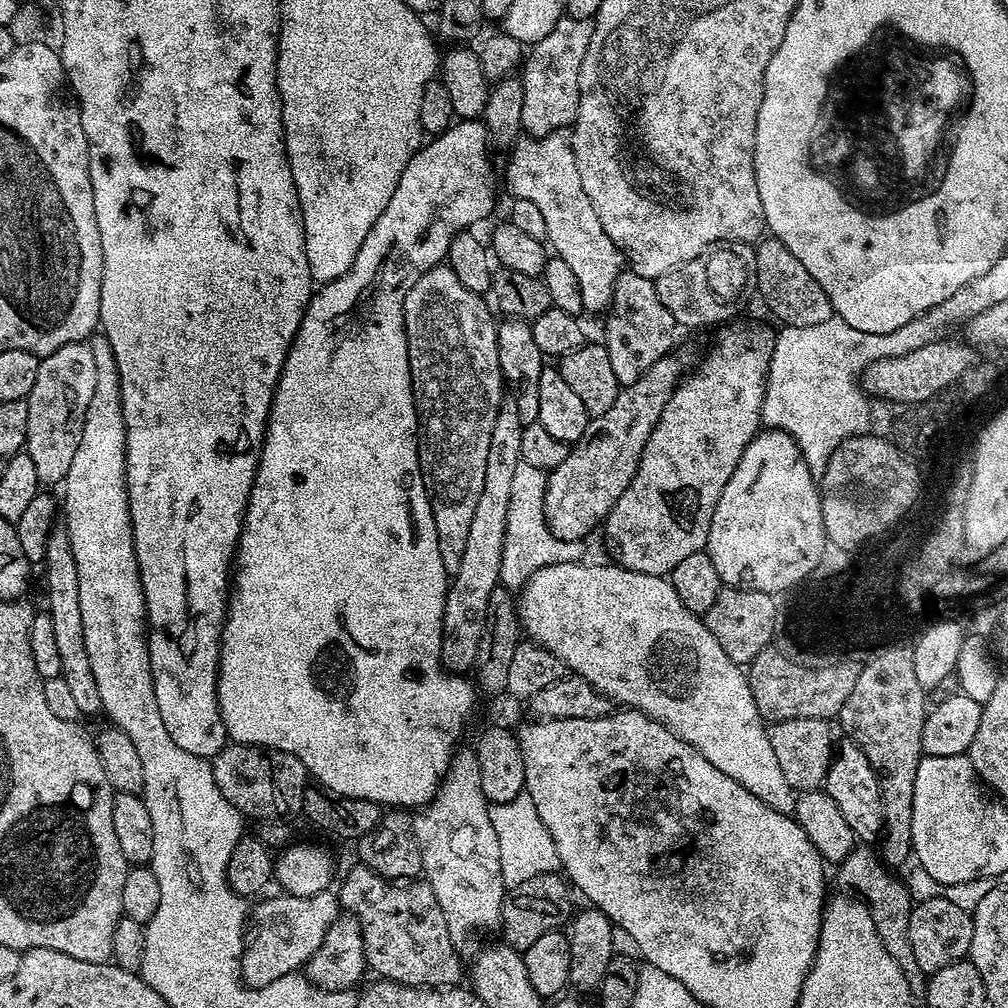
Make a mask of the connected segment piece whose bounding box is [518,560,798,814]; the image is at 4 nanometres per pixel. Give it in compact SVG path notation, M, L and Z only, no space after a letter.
M571 560L565 564L551 564L530 574L530 578L518 592L518 615L523 635L531 643L541 644L546 650L553 652L563 662L569 673L586 678L586 682L590 682L590 686L594 686L594 690L598 690L609 700L625 709L645 712L647 716L654 718L662 726L666 726L678 738L682 738L682 742L694 746L694 750L698 750L698 754L702 754L702 758L706 758L706 762L710 762L710 766L718 766L718 770L722 770L722 774L730 774L730 778L734 778L734 782L738 782L743 788L750 790L750 794L757 796L766 806L785 814L795 813L797 789L792 788L790 782L786 782L786 777L782 774L782 766L778 766L778 757L774 754L774 746L770 746L769 729L766 727L765 720L758 714L758 706L754 706L754 698L750 694L745 669L734 663L726 654L726 650L722 650L722 646L718 646L718 638L714 638L714 634L710 634L703 619L697 613L686 610L686 606L682 606L678 594L674 594L671 579L621 568L615 562L607 562L608 564L584 563Z

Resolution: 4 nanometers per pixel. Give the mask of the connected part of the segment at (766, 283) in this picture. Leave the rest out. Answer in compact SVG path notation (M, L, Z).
M764 238L755 245L754 288L755 284L765 306L781 320L781 325L814 326L817 322L826 322L834 314L826 290L806 274L806 266L802 266L778 239Z

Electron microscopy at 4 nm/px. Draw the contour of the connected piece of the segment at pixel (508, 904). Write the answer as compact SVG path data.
M559 871L538 874L534 878L530 878L530 882L522 882L517 888L511 889L505 895L502 914L500 915L500 924L502 929L504 928L503 943L508 944L516 949L517 952L523 954L530 946L534 946L537 938L542 938L542 934L550 934L563 929L569 923L570 917L574 912L571 895L573 896L573 893L570 891L569 881Z

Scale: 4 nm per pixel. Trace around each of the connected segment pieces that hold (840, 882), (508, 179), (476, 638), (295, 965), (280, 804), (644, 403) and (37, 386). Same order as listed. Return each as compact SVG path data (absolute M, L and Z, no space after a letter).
M857 846L852 853L835 869L836 884L841 893L847 894L868 907L870 918L874 918L874 926L878 930L878 938L882 946L886 946L886 954L898 962L906 982L910 986L913 997L920 998L928 991L926 973L914 962L914 950L910 950L910 914L914 901L908 892L908 885L903 879L895 876L893 869L885 864L879 855L871 852L871 847Z
M563 131L521 138L512 145L507 156L504 180L513 192L511 195L538 206L546 222L551 251L560 256L562 262L567 262L574 278L578 278L581 309L585 313L603 313L612 300L612 287L626 261L620 248L610 242L610 234L602 230L602 222L598 222L598 214L594 214L594 206L590 206L590 198L586 198L586 190L582 190L571 139Z
M511 398L501 399L500 409L494 418L494 430L490 433L490 450L486 450L486 482L482 482L482 494L478 498L478 506L474 506L462 563L450 576L444 617L440 623L440 662L452 674L467 673L475 665L478 642L482 642L482 630L486 630L490 594L500 584L506 510L510 508L511 479L522 462L523 429L524 423L522 418L518 418L516 403Z
M335 891L319 892L313 896L289 896L279 894L264 900L250 912L250 935L246 940L244 956L240 960L240 974L249 988L270 986L283 976L299 973L308 959L322 946L330 926L341 915Z
M229 742L217 756L211 757L214 782L222 790L222 798L240 811L241 817L253 816L256 822L287 821L304 810L304 791L310 787L306 766L294 754L273 752L250 744Z
M676 354L663 356L642 374L642 378L621 387L618 398L614 398L614 406L610 406L606 414L589 419L580 443L569 451L566 462L548 473L544 513L554 538L580 542L583 536L603 525L614 502L622 498L622 490L630 486L642 450L681 379L680 360Z
M81 342L78 344L67 344L62 346L58 350L51 352L49 356L41 359L40 365L38 366L38 382L34 382L34 390L30 390L28 395L28 413L30 419L26 422L26 451L34 461L34 470L38 472L38 478L40 479L41 485L52 486L48 484L59 485L66 478L66 474L70 470L70 461L74 459L74 450L78 450L78 438L82 438L82 426L84 425L84 419L86 418L86 406L90 406L90 398L94 395L94 354L92 353L91 347L87 343Z

